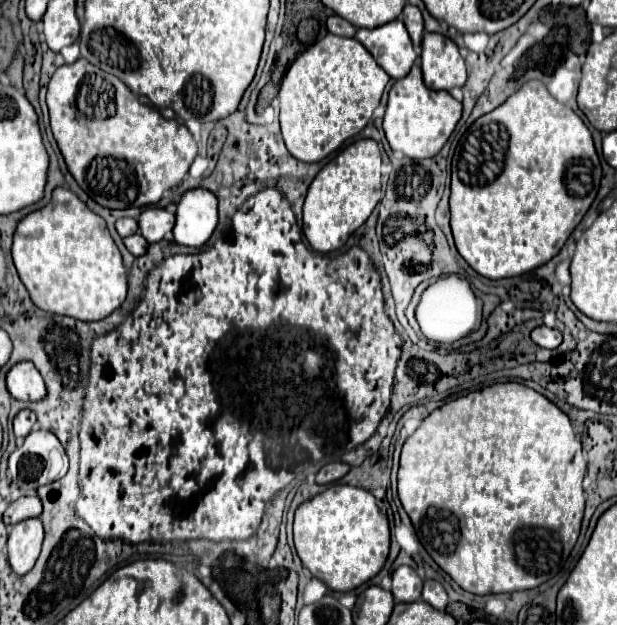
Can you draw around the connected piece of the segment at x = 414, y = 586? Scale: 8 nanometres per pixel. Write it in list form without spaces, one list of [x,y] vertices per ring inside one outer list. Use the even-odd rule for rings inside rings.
[[[400,566],[392,574],[392,594],[396,602],[416,602],[422,592],[422,578],[410,566]]]

